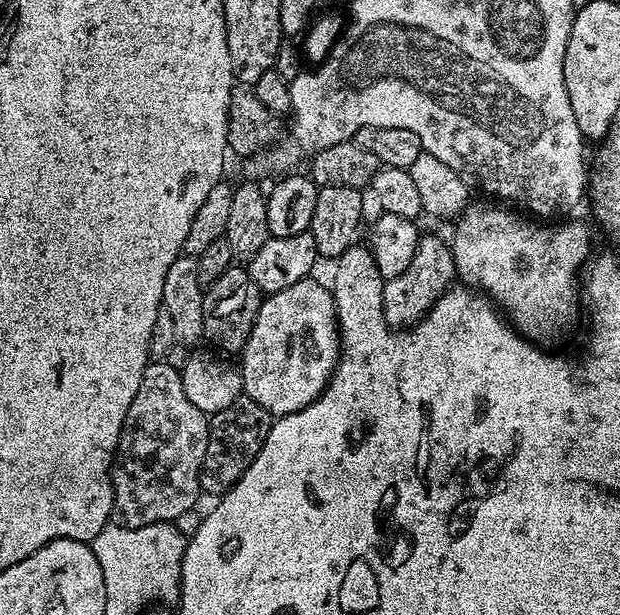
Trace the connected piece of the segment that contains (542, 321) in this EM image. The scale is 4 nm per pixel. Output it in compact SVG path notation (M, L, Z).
M468 203L455 218L456 230L450 236L450 244L457 278L465 286L475 287L483 293L501 314L506 315L512 328L521 337L527 337L533 343L545 343L551 337L562 336L575 323L576 304L582 301L582 281L576 278L576 272L580 268L581 272L590 261L588 252L592 249L592 241L588 238L587 227L576 221L569 225L537 223L527 216L524 218L511 213L508 210L511 208L496 203L488 204L492 205Z

